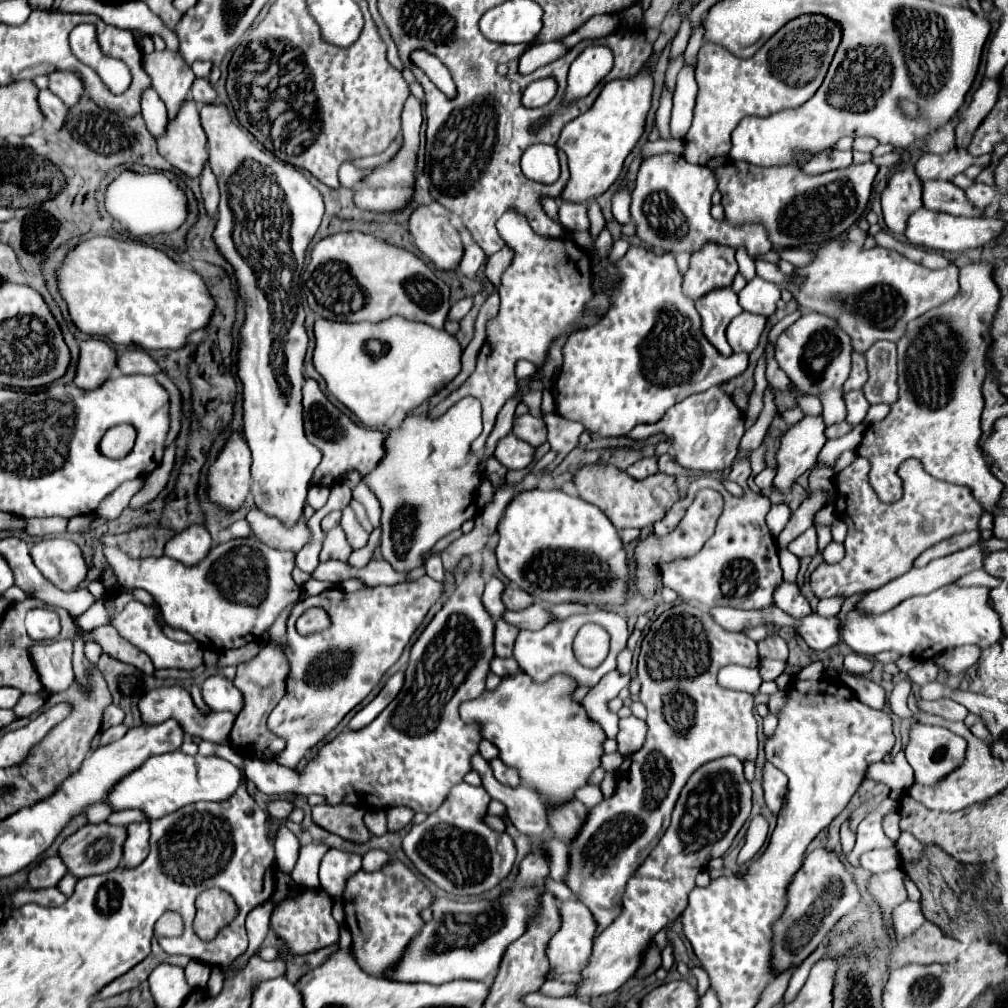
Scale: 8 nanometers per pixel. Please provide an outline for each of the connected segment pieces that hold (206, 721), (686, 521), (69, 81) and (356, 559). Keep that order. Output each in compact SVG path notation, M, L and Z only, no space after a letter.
M181 686L149 690L149 694L141 696L139 712L141 712L143 724L161 724L161 722L173 718L173 720L179 722L179 726L183 728L185 734L197 736L201 740L217 742L217 744L229 744L229 730L233 728L233 720L235 720L235 716L229 714L229 712L213 712L209 716L203 716L201 710L193 704L191 694L185 688L181 688Z
M701 490L699 496L695 498L695 502L689 506L685 518L681 520L681 524L677 526L675 532L671 532L663 538L657 538L655 534L651 534L645 540L637 542L637 574L635 574L635 578L637 578L637 588L641 590L641 594L645 598L651 598L657 590L657 576L655 576L657 564L681 560L681 558L687 558L687 556L699 552L699 548L705 544L705 540L713 534L715 522L721 516L721 510L723 510L721 494L717 490Z
M53 72L49 74L49 90L57 94L67 106L75 106L85 96L85 86L81 78L73 72Z
M377 526L377 528L371 532L371 538L369 538L369 542L367 542L365 548L355 550L355 554L349 556L349 562L353 562L353 566L365 566L365 564L373 558L373 552L375 552L375 548L377 548L377 544L379 544L379 538L381 538L381 526Z

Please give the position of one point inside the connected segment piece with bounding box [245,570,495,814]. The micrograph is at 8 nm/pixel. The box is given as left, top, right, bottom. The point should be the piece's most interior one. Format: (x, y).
(418, 748)

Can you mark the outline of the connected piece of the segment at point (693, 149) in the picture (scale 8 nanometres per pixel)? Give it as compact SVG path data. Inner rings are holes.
M799 16L785 24L747 60L725 52L723 46L703 44L695 70L699 94L693 126L685 136L683 158L691 164L707 164L713 156L727 156L731 150L731 132L745 116L771 116L783 108L799 108L813 98L827 74L839 40L841 30L829 18Z

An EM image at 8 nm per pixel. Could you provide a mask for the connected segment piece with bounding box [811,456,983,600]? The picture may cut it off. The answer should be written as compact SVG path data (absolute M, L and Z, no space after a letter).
M859 456L851 466L835 476L837 494L845 496L847 504L845 522L849 524L849 532L847 542L843 542L843 560L837 564L821 562L811 574L811 590L819 600L831 596L849 598L853 594L877 590L893 578L909 572L913 568L913 560L929 546L979 528L977 522L983 510L967 486L949 484L929 476L917 460L903 462L897 474L903 480L903 496L891 504L881 502L877 492L869 486L867 458Z

